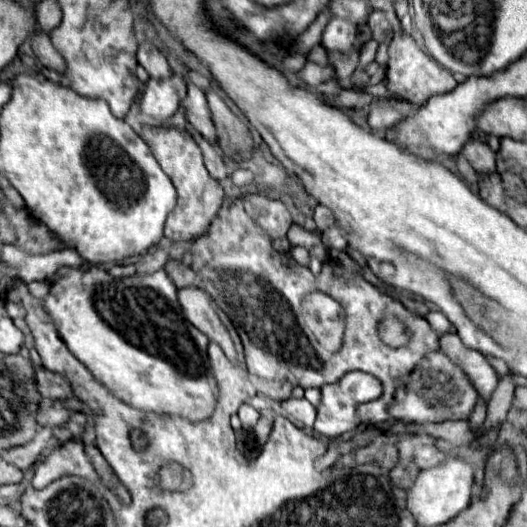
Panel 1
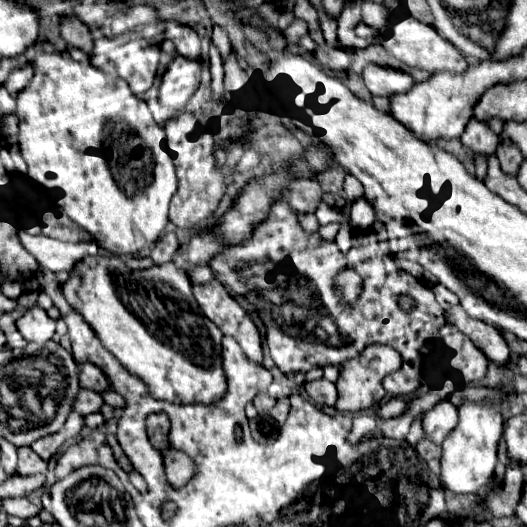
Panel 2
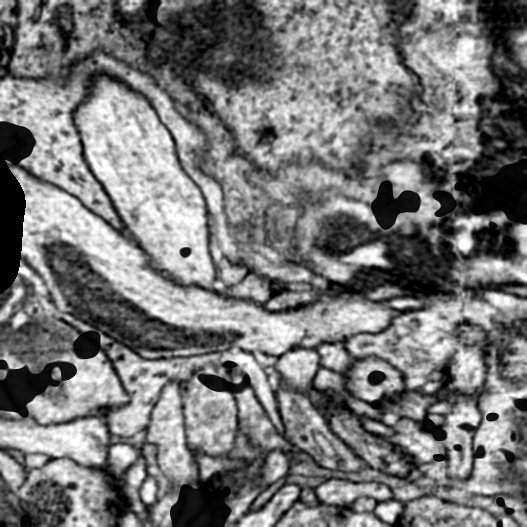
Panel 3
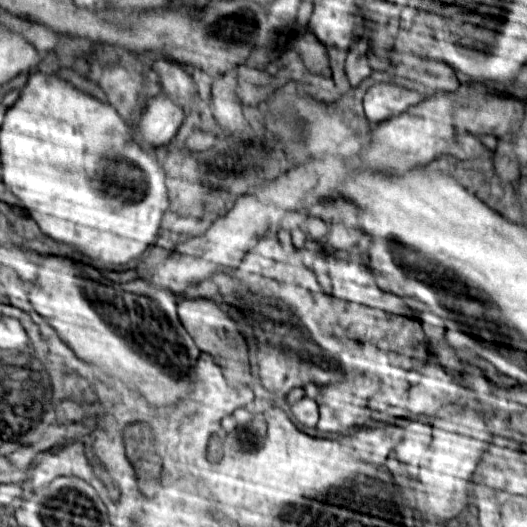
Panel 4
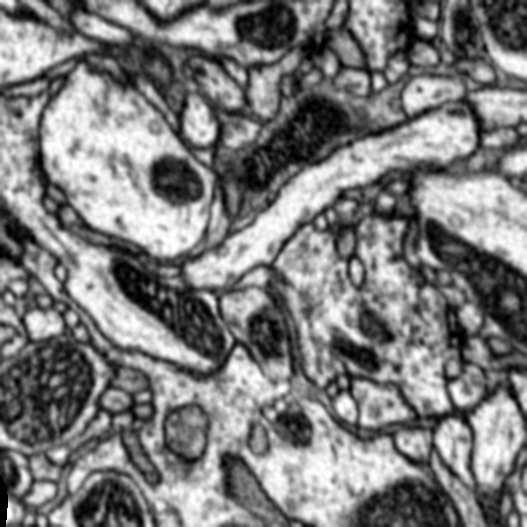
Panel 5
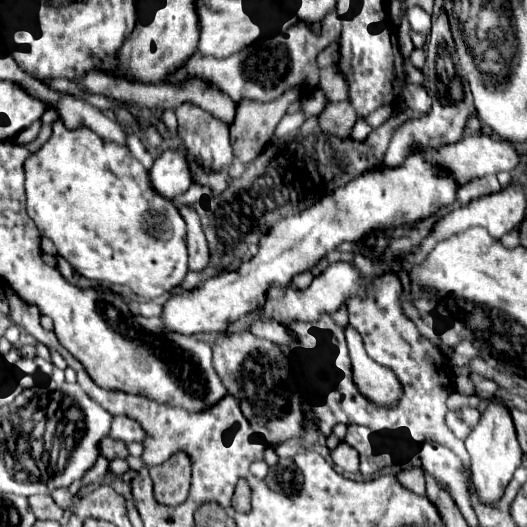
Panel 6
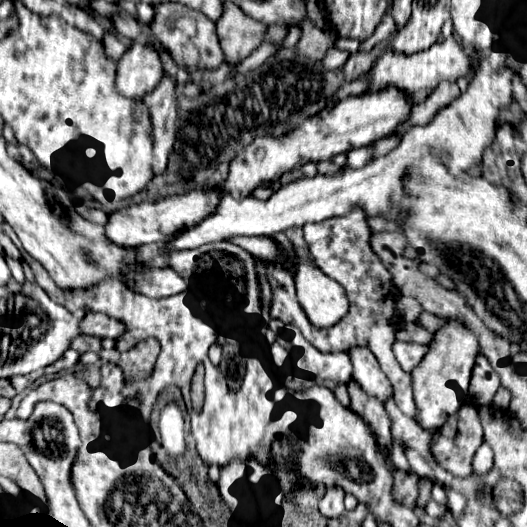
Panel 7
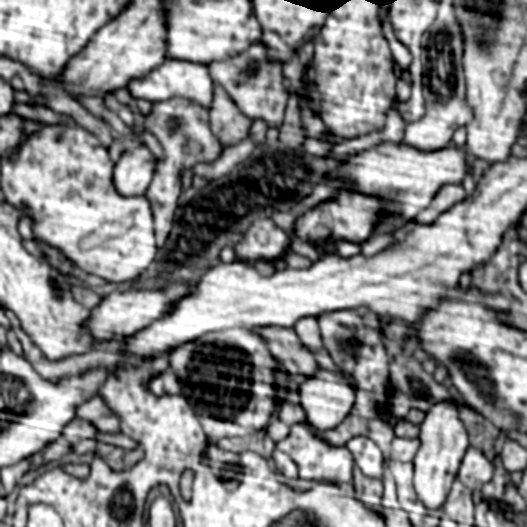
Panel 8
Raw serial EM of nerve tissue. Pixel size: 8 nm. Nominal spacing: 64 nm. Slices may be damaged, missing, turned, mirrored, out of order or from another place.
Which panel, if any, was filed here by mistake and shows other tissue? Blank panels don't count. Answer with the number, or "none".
3

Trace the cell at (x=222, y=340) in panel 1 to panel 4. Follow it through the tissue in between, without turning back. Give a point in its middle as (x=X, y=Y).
(x=214, y=330)

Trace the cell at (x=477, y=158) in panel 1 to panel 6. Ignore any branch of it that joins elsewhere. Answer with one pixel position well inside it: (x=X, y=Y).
(x=478, y=187)

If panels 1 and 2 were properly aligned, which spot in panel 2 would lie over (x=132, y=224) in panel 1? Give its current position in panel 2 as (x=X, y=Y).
(x=139, y=217)

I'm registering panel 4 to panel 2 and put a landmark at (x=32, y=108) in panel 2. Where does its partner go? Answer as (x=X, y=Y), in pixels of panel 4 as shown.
(x=18, y=125)

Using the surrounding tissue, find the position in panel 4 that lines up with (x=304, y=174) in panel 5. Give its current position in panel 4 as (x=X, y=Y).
(x=265, y=186)

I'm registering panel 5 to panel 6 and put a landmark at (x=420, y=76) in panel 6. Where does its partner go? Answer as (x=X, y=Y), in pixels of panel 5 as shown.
(x=434, y=30)

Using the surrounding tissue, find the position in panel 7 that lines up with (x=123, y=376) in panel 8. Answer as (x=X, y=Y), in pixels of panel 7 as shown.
(x=135, y=283)

